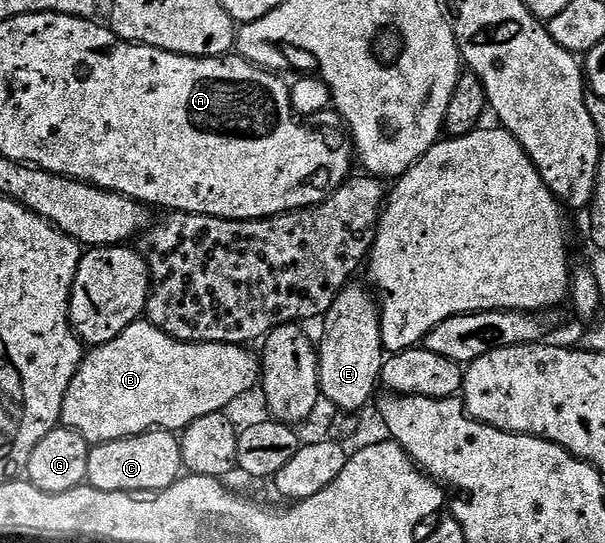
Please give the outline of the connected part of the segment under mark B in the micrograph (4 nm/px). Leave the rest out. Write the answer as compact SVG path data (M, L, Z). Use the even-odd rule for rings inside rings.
M140 319L133 321L121 335L117 335L111 341L106 341L104 345L96 345L84 356L83 362L79 364L79 370L73 375L73 383L69 383L69 391L65 391L65 403L63 404L62 424L68 429L77 431L92 446L103 445L106 441L116 441L122 437L136 437L142 433L152 431L182 431L189 427L197 419L202 419L205 415L222 413L230 410L230 405L238 397L243 397L251 388L258 386L261 381L261 361L258 356L251 354L250 348L242 345L226 345L225 343L205 343L204 341L178 341L165 331L161 331L152 321Z

